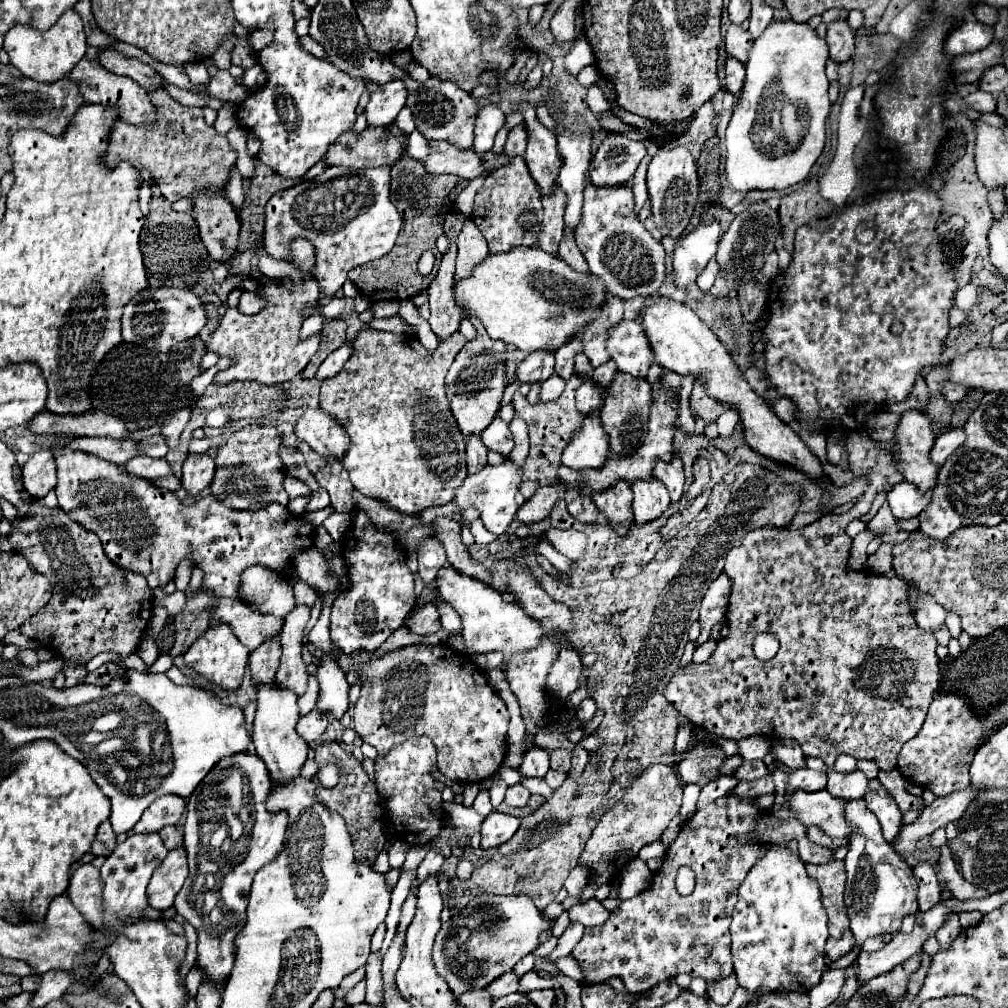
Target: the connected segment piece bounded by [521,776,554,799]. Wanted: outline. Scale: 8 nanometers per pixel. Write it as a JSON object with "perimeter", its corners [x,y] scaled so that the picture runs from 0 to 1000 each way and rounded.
{"perimeter":[[[517,770],[517,778],[527,787],[535,788],[542,793],[549,790],[550,783],[546,782],[539,772],[520,772]]]}

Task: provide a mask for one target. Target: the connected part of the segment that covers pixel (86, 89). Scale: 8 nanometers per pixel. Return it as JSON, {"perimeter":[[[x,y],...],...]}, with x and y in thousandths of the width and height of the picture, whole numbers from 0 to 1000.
{"perimeter":[[[80,59],[74,64],[74,70],[70,70],[68,76],[78,82],[78,88],[84,94],[86,102],[100,102],[100,104],[106,104],[106,106],[114,106],[118,118],[122,118],[130,124],[144,124],[144,122],[150,122],[150,118],[154,118],[154,108],[148,100],[146,90],[142,86],[138,86],[132,78],[108,72],[106,68],[102,68],[98,64],[98,61]]]}

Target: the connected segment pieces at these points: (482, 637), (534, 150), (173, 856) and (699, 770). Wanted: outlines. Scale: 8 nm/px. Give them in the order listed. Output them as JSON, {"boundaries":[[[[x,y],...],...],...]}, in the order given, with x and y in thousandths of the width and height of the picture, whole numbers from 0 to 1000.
{"boundaries":[[[[449,563],[436,566],[436,590],[441,592],[451,606],[457,610],[459,616],[459,634],[463,640],[465,650],[471,654],[477,648],[495,646],[499,650],[525,646],[535,640],[535,636],[545,630],[531,614],[527,614],[515,598],[501,596],[495,586],[489,582],[483,582],[481,578],[475,578],[473,574],[463,574],[461,570],[455,570]]],[[[519,102],[515,106],[515,112],[521,114],[521,126],[525,132],[525,144],[521,150],[521,162],[523,168],[535,186],[537,193],[547,193],[553,182],[557,158],[553,154],[553,138],[551,132],[541,128],[533,116],[531,106],[525,102]]],[[[182,840],[168,844],[166,852],[154,864],[154,868],[150,870],[150,876],[146,880],[148,898],[158,904],[168,902],[174,894],[174,888],[182,880],[186,866],[188,866],[188,862],[186,862],[186,850],[184,850]]],[[[689,737],[686,745],[670,759],[678,777],[689,777],[693,781],[711,773],[711,765],[717,759],[717,747],[707,737]]]]}

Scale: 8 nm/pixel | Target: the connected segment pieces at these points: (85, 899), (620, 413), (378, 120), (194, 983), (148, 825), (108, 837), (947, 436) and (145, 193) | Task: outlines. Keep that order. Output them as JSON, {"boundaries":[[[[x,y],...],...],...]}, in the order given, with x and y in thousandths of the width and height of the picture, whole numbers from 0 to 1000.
{"boundaries":[[[[90,856],[78,858],[70,870],[70,878],[66,882],[68,892],[72,898],[92,916],[94,922],[102,920],[102,872],[98,868],[98,862],[94,862]]],[[[612,370],[604,390],[600,394],[600,404],[596,406],[598,422],[606,434],[606,447],[614,453],[628,451],[638,439],[638,428],[642,428],[644,418],[644,402],[646,402],[646,382],[640,376],[630,376],[622,370]]],[[[398,78],[376,84],[368,92],[366,104],[362,108],[364,122],[368,126],[384,126],[402,106],[402,100],[404,100],[404,84]]],[[[195,959],[189,961],[189,965],[186,967],[184,973],[186,973],[186,983],[188,983],[189,991],[191,991],[191,997],[195,997],[195,995],[193,995],[193,989],[195,989],[195,981],[197,981],[197,977],[199,977],[199,965],[195,963]]],[[[162,789],[146,801],[132,826],[156,826],[166,818],[176,818],[182,805],[184,805],[184,795],[180,791]]],[[[104,814],[98,824],[96,824],[96,830],[92,834],[92,840],[90,840],[90,846],[92,848],[110,848],[110,844],[116,840],[116,828],[112,826],[110,822],[110,816]]],[[[941,426],[939,430],[936,430],[934,434],[930,434],[928,438],[928,443],[924,445],[924,457],[930,459],[930,461],[936,461],[938,455],[949,445],[955,441],[957,438],[957,428],[955,426]]],[[[142,180],[140,187],[138,188],[137,194],[138,204],[144,215],[148,212],[148,201],[151,196],[151,190],[149,186],[150,185],[147,181]]]]}

